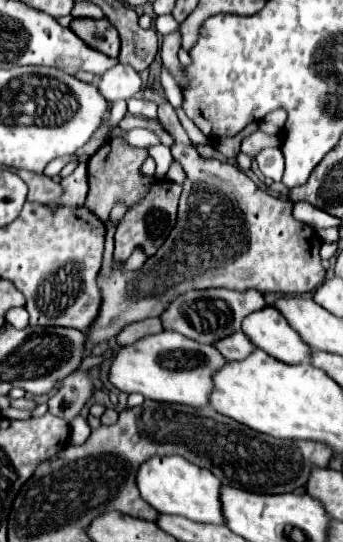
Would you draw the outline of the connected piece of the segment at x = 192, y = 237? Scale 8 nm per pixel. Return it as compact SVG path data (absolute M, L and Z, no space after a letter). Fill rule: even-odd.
M159 103L159 123L167 133L175 137L175 147L171 149L171 153L187 173L187 181L183 185L183 195L179 201L177 225L167 237L167 241L163 243L163 247L157 251L157 255L149 257L139 271L125 273L121 271L119 263L113 263L113 275L109 279L97 277L99 287L103 291L103 311L99 311L101 315L89 333L91 345L113 339L129 323L135 323L147 317L159 317L179 295L191 289L199 291L199 289L225 287L235 291L255 289L259 293L303 295L303 293L311 293L325 279L325 269L321 267L321 257L319 257L321 239L315 233L315 229L311 229L309 225L293 217L291 201L283 201L267 195L243 171L239 171L237 165L221 163L217 159L203 159L197 153L197 149L191 145L171 103ZM217 255L231 255L231 265L229 263L223 265Z

